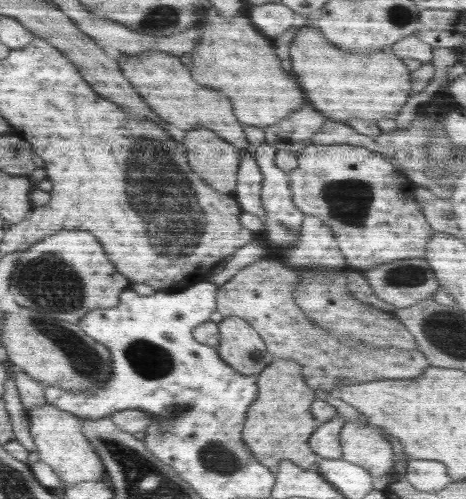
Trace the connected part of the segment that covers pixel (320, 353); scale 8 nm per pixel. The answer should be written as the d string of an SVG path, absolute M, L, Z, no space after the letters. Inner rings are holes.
M278 255L266 257L242 268L231 280L218 288L216 292L216 311L224 318L237 316L246 320L261 337L267 350L275 359L293 359L301 367L304 381L309 388L326 390L327 393L335 393L338 388L348 382L371 382L385 379L412 379L422 375L422 372L430 366L426 356L415 349L400 349L395 347L376 347L371 343L350 341L334 335L319 325L312 323L308 316L295 302L294 291L297 288L297 279L301 271L284 263Z

